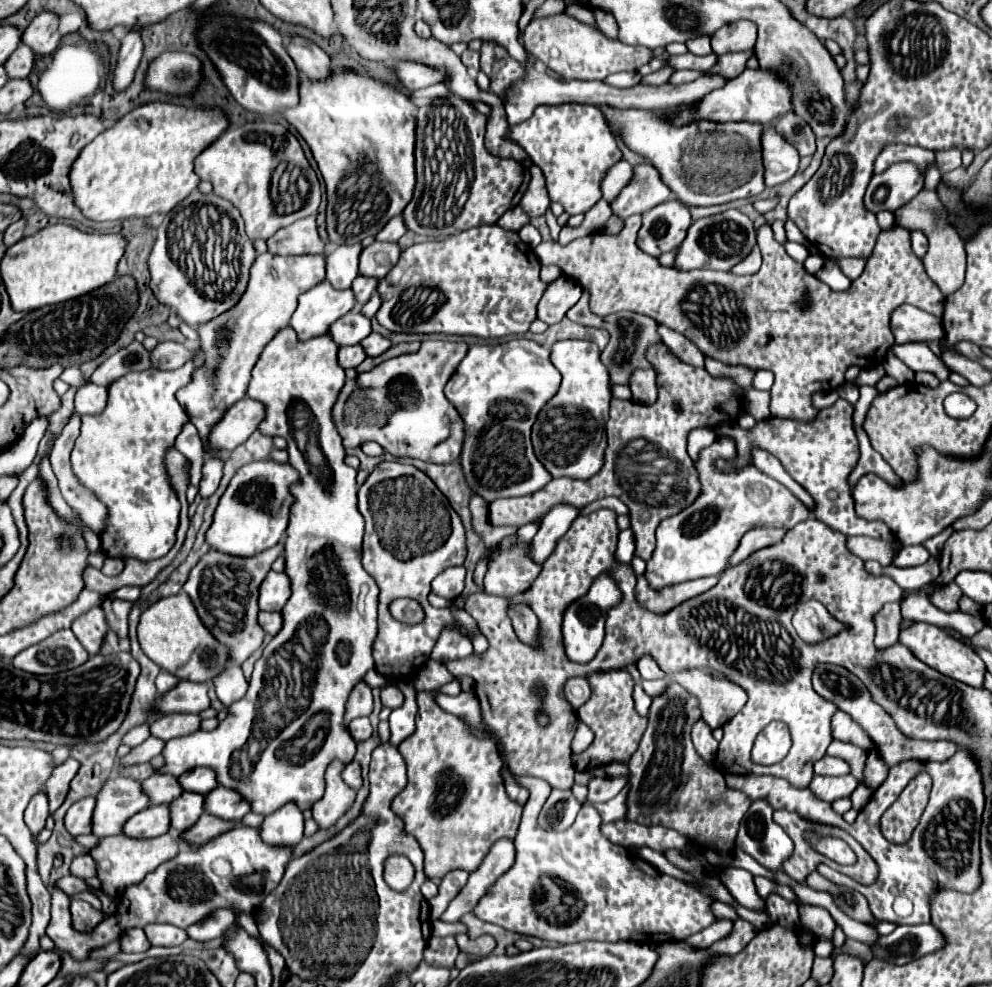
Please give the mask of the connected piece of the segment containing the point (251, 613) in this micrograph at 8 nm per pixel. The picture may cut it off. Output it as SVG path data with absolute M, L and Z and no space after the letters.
M275 545L251 559L237 559L233 555L223 555L215 549L203 555L203 559L191 569L183 591L191 597L195 609L199 611L205 627L215 635L217 641L229 645L229 657L235 663L243 663L251 653L255 653L265 637L265 631L257 623L259 613L259 585L271 571L273 561L281 555L283 545Z

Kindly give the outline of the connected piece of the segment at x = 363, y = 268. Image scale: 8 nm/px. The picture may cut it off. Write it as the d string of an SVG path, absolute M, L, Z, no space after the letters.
M373 241L369 247L363 249L361 253L361 263L359 263L359 273L361 275L371 275L377 279L383 279L399 261L401 247L399 243L381 243Z

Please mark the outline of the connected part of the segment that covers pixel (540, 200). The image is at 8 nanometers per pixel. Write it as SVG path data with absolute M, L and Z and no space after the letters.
M531 167L531 183L521 199L521 207L529 213L529 217L539 217L543 215L550 207L551 201L545 189L545 179L543 173L539 171L539 167Z

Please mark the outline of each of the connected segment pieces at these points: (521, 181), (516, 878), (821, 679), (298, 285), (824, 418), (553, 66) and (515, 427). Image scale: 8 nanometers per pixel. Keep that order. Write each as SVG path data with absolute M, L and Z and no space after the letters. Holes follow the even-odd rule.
M451 97L449 99L451 105L463 115L463 121L467 123L467 131L469 131L469 139L471 139L471 151L473 151L473 159L475 159L475 179L469 187L469 199L461 211L461 215L449 225L449 227L443 227L439 231L445 233L445 235L453 235L457 231L465 231L465 229L471 229L471 227L477 227L477 225L491 225L495 223L507 209L513 209L521 197L515 197L517 191L521 187L525 187L525 169L513 161L513 159L499 159L499 157L493 157L487 153L485 145L483 145L483 137L485 137L485 121L487 117L477 113L473 109L473 105L469 101L463 101L459 97Z
M515 775L515 780L531 792L515 835L517 859L511 871L503 873L473 909L479 919L501 925L507 931L557 943L627 939L647 945L683 941L715 921L709 895L657 871L635 853L629 853L629 849L607 841L599 829L601 815L593 805L583 805L573 825L562 833L541 829L537 817L551 786L530 776ZM543 881L553 883L559 895L549 895L555 889L549 889ZM565 887L569 893L561 893ZM579 895L585 901L581 913Z
M817 665L815 673L813 673L813 689L827 701L835 703L841 711L849 713L873 739L873 743L877 745L879 755L883 757L883 761L893 767L899 761L905 759L925 759L925 761L945 761L947 757L955 755L957 751L957 743L955 741L919 741L919 739L911 739L905 737L897 725L893 723L893 719L885 713L883 707L879 707L873 699L871 693L865 689L863 683L859 683L859 679L855 675L851 675L847 669L843 667L833 667L833 665Z
M259 255L251 267L251 279L241 301L221 317L201 325L197 331L201 335L201 347L205 353L205 365L195 369L193 381L177 391L177 401L189 415L189 421L197 427L203 441L203 451L209 455L219 455L211 449L209 433L223 419L225 411L245 397L251 369L255 367L263 347L271 337L289 325L289 319L297 307L297 297L307 289L315 287L325 279L325 257L323 255L303 255L303 257L275 257Z
M839 399L835 405L821 409L819 415L811 423L801 423L793 419L769 417L759 421L753 429L741 429L737 423L721 423L715 427L719 435L727 435L737 445L735 469L753 463L753 449L763 449L775 455L785 471L803 485L809 495L815 499L815 517L829 525L835 531L845 535L867 535L875 539L891 541L893 533L885 523L879 521L865 521L863 517L855 515L852 490L849 489L847 477L857 465L859 459L859 441L853 429L853 405Z
M557 13L549 17L537 17L533 19L525 33L523 33L525 49L531 51L539 61L543 61L551 71L555 71L561 79L599 79L603 81L611 73L619 71L637 71L641 65L649 63L653 59L653 51L647 47L631 47L621 43L619 39L605 37L599 29L587 27L579 23L577 19L571 19L571 15ZM557 23L565 23L557 27Z
M513 339L501 345L473 345L445 387L447 399L465 421L465 443L461 453L463 473L469 487L487 501L499 497L521 497L543 489L551 475L539 463L531 447L531 427L543 405L557 393L561 373L551 363L551 351L529 339Z

